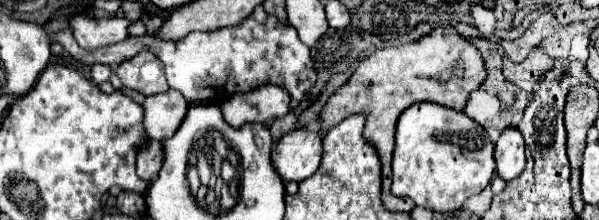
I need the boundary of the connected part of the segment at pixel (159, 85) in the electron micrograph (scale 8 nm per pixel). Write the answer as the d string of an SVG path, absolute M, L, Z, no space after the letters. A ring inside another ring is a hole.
M140 51L136 57L120 63L116 67L116 75L120 77L120 81L124 83L124 87L130 87L142 95L156 95L156 93L164 93L168 91L168 83L166 83L166 77L164 77L164 71L162 71L162 65L160 65L160 59L150 53L150 51ZM146 65L156 65L158 67L158 77L154 77L152 81L148 81L146 77L142 77L142 69Z

